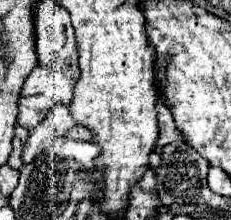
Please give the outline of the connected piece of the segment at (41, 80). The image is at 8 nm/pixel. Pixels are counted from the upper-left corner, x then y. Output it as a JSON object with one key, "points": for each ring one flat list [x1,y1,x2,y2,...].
{"points":[[37,65,29,77,25,79,25,85,23,85,23,91,21,91,21,97,29,97,29,95,41,95,45,91,45,81,49,77,49,67,41,67]]}

